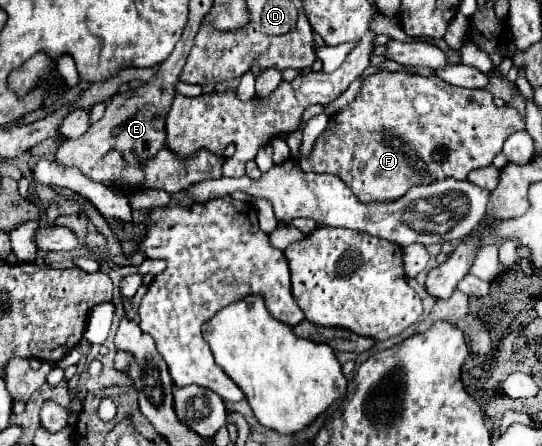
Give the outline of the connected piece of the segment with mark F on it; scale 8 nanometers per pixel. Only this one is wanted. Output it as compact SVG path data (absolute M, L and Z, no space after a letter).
M378 71L374 75L368 75L366 81L362 81L362 89L360 93L354 97L352 103L346 105L346 109L340 109L336 115L330 117L328 121L328 127L320 133L320 137L316 139L314 147L312 147L312 153L300 161L300 167L304 171L310 171L310 173L332 173L336 177L340 177L350 189L352 193L358 197L358 201L362 203L390 203L390 201L396 201L398 197L406 195L410 187L414 185L430 185L434 181L440 181L444 177L454 177L454 179L466 179L470 171L474 169L480 169L480 167L488 167L494 159L494 155L498 155L502 151L502 145L504 141L516 133L516 131L522 131L526 129L526 121L522 119L522 115L506 105L506 107L496 107L494 101L492 101L492 95L486 91L486 89L462 89L462 87L456 87L456 85L450 85L450 83L444 83L442 79L438 77L424 77L424 75L410 75L410 73L390 73L390 71Z

